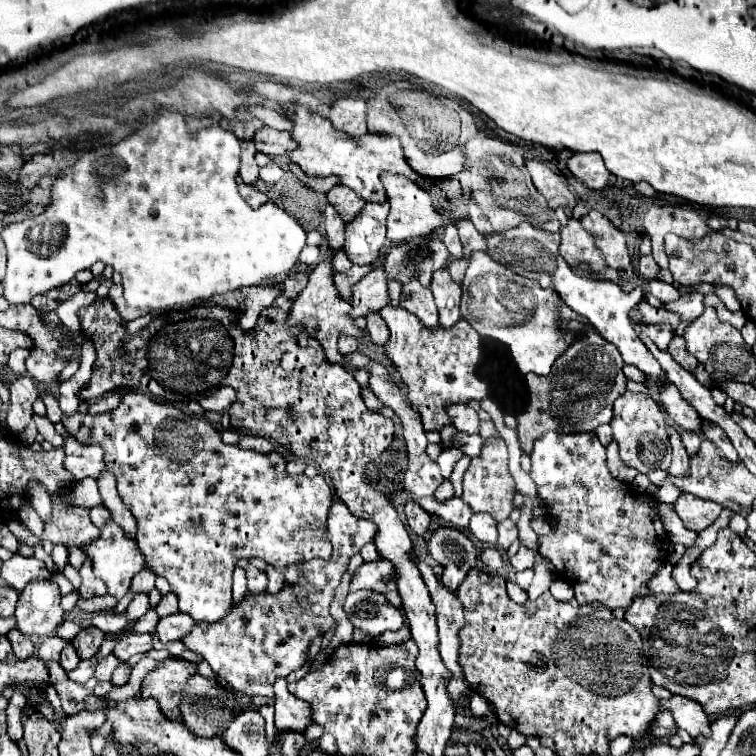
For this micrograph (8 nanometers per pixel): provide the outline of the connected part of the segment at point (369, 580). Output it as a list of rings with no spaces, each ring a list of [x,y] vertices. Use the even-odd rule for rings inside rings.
[[[378,560],[378,562],[364,562],[358,570],[358,574],[354,576],[354,580],[350,582],[350,590],[356,592],[356,590],[376,590],[376,592],[382,592],[388,600],[392,596],[400,598],[398,594],[398,588],[396,588],[396,570],[394,570],[394,564],[390,560]],[[390,576],[390,586],[386,586],[386,578]]]

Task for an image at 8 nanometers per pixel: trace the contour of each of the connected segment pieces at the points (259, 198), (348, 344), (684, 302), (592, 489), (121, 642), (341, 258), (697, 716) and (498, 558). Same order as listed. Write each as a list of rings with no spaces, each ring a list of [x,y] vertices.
[[[238,182],[238,188],[240,188],[242,198],[244,198],[252,208],[258,208],[258,206],[262,206],[262,204],[268,200],[266,194],[262,194],[260,190],[256,190],[254,186],[248,186],[248,184],[244,184],[244,182]]]
[[[340,336],[338,340],[338,352],[340,354],[352,354],[358,348],[358,340],[352,336]]]
[[[682,294],[680,300],[676,302],[676,312],[682,314],[682,320],[692,322],[702,314],[704,310],[702,302],[704,302],[702,294]]]
[[[548,432],[534,442],[532,450],[532,480],[536,492],[548,508],[548,514],[558,520],[558,528],[548,536],[542,536],[540,554],[550,560],[556,572],[566,578],[580,604],[584,602],[604,602],[608,608],[628,608],[634,598],[648,596],[648,580],[656,574],[660,564],[664,564],[670,542],[658,516],[658,504],[642,492],[636,492],[632,484],[618,482],[606,468],[606,446],[600,444],[594,432],[586,434],[562,434]]]
[[[124,632],[116,638],[116,646],[112,650],[112,654],[120,660],[126,662],[130,660],[132,654],[138,652],[148,652],[152,650],[152,634],[132,634],[132,632]]]
[[[338,250],[338,252],[334,252],[332,266],[334,266],[336,272],[344,272],[344,270],[350,270],[352,268],[352,262],[348,260],[348,256],[346,256],[344,250]]]
[[[672,694],[670,700],[660,700],[660,708],[668,710],[674,716],[676,726],[686,730],[692,738],[698,738],[700,734],[708,734],[710,720],[704,714],[704,710],[700,710],[700,706],[696,706],[696,702],[692,702],[690,698]]]
[[[486,548],[486,550],[482,550],[480,558],[482,558],[482,562],[484,562],[486,566],[490,566],[492,570],[498,570],[498,568],[502,566],[502,554],[500,554],[496,548]]]

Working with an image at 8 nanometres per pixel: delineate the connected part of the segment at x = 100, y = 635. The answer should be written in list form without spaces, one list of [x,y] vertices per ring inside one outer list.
[[[88,626],[76,634],[76,638],[72,640],[72,646],[76,648],[80,658],[94,658],[98,654],[104,638],[106,638],[106,634],[102,630]]]

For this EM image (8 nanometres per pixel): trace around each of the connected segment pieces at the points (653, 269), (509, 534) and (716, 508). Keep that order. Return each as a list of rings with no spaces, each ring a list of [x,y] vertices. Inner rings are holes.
[[[642,256],[642,260],[638,262],[638,270],[642,272],[644,278],[654,280],[658,276],[658,272],[660,272],[660,266],[654,262],[652,256]]]
[[[506,518],[504,522],[498,524],[498,548],[508,550],[508,546],[514,540],[518,540],[518,528],[516,528],[516,524],[510,518]]]
[[[680,494],[678,500],[674,502],[674,510],[688,530],[700,532],[718,518],[718,514],[722,512],[722,506],[712,500],[696,498],[692,494]]]

